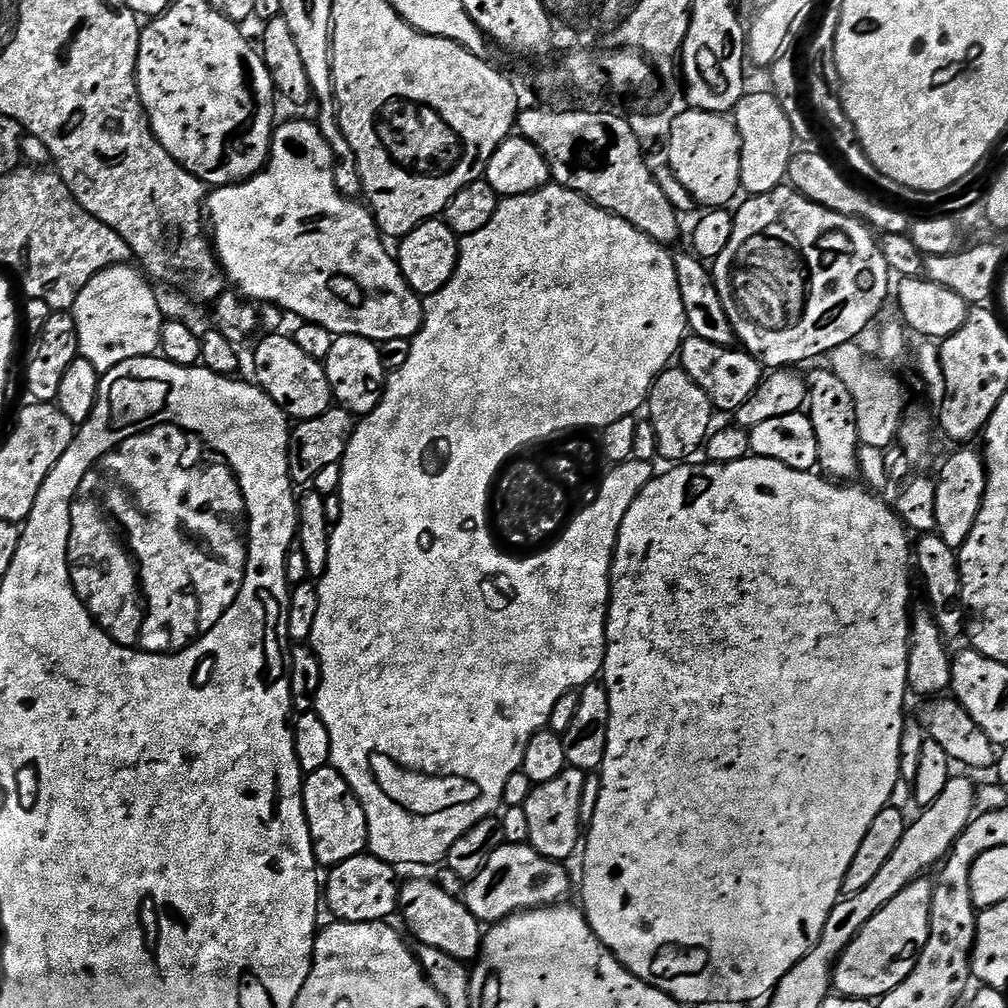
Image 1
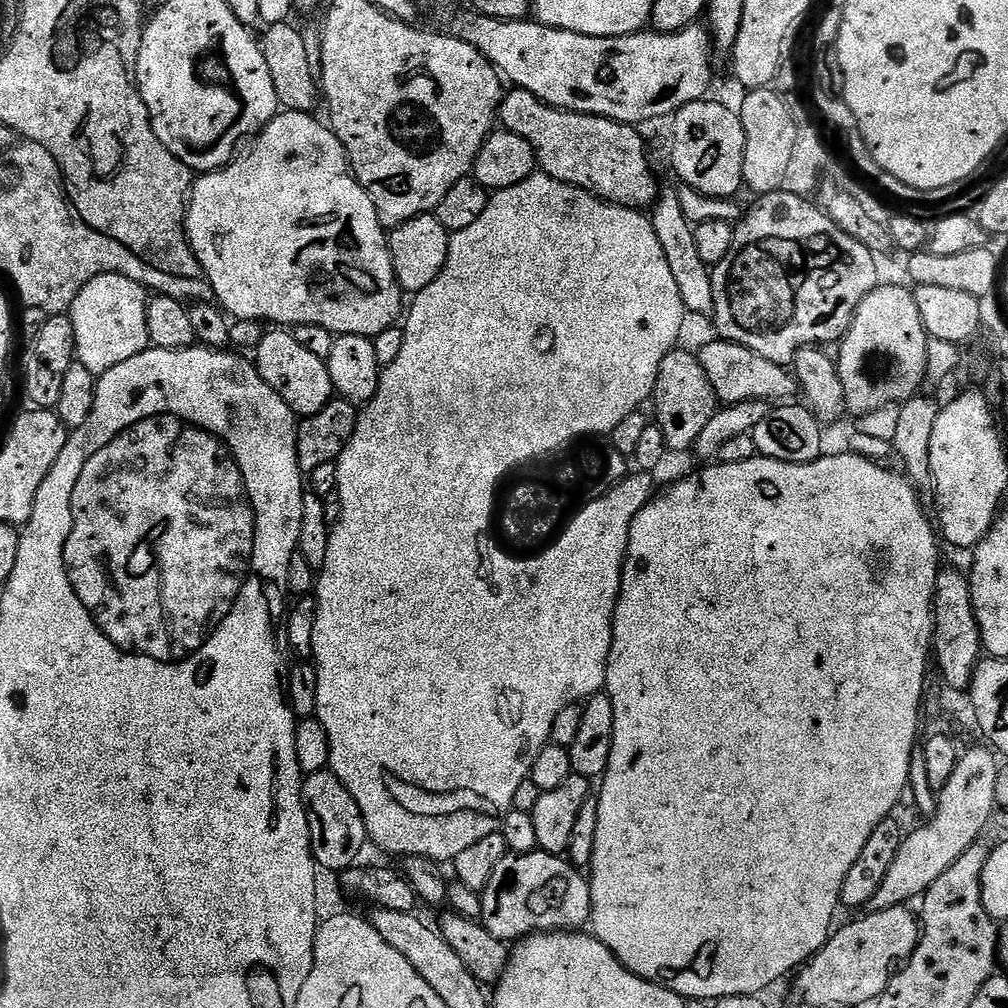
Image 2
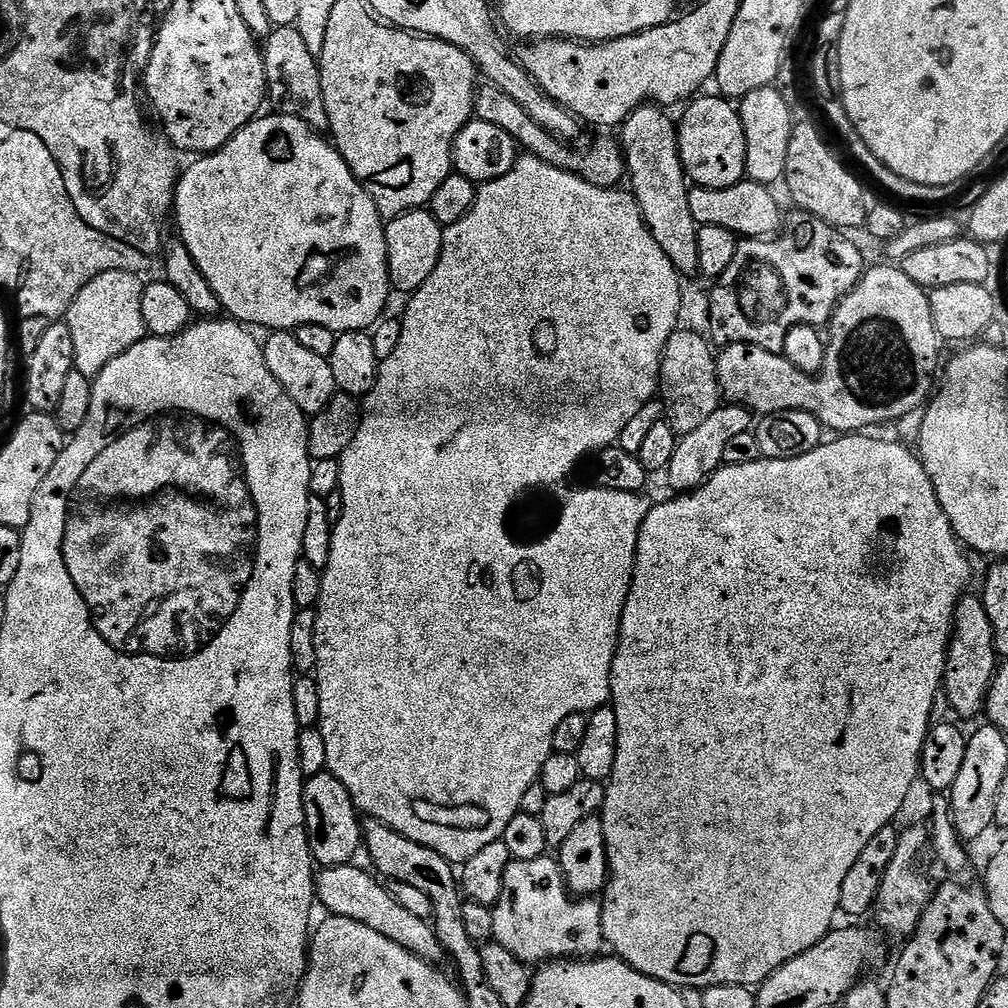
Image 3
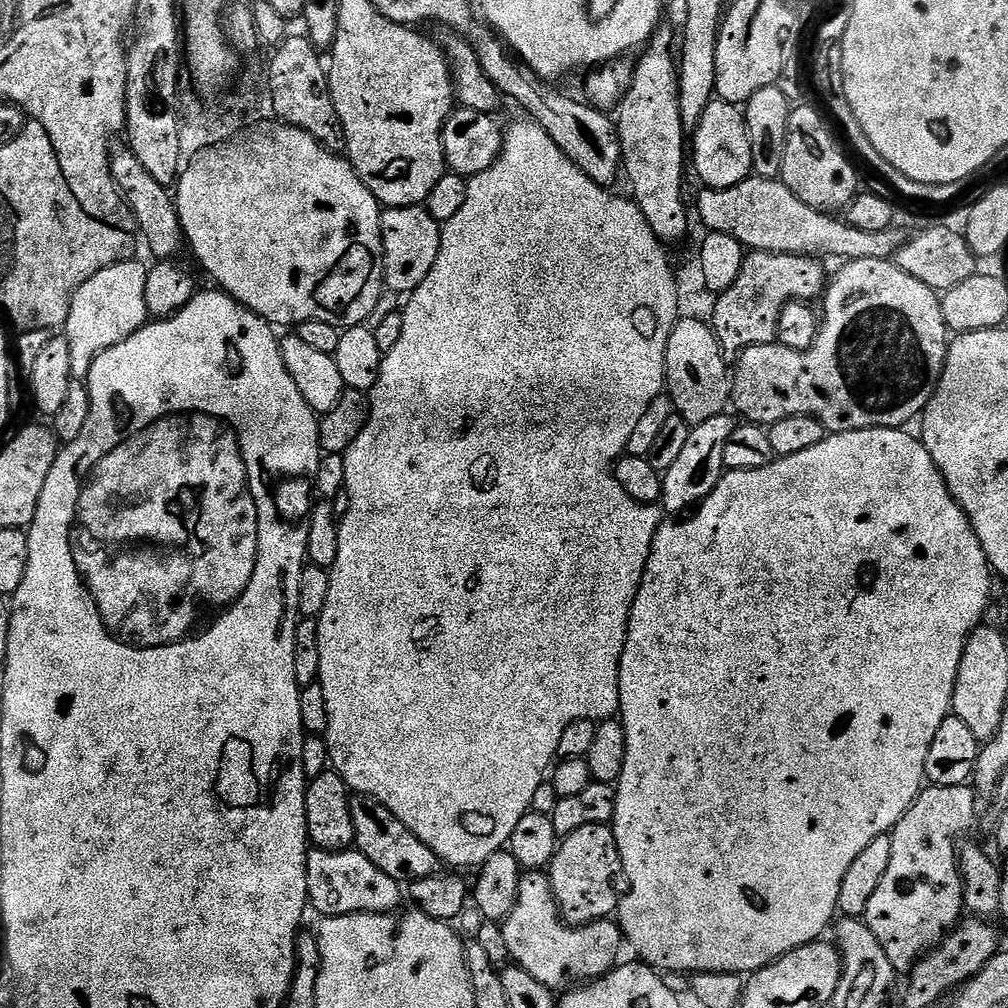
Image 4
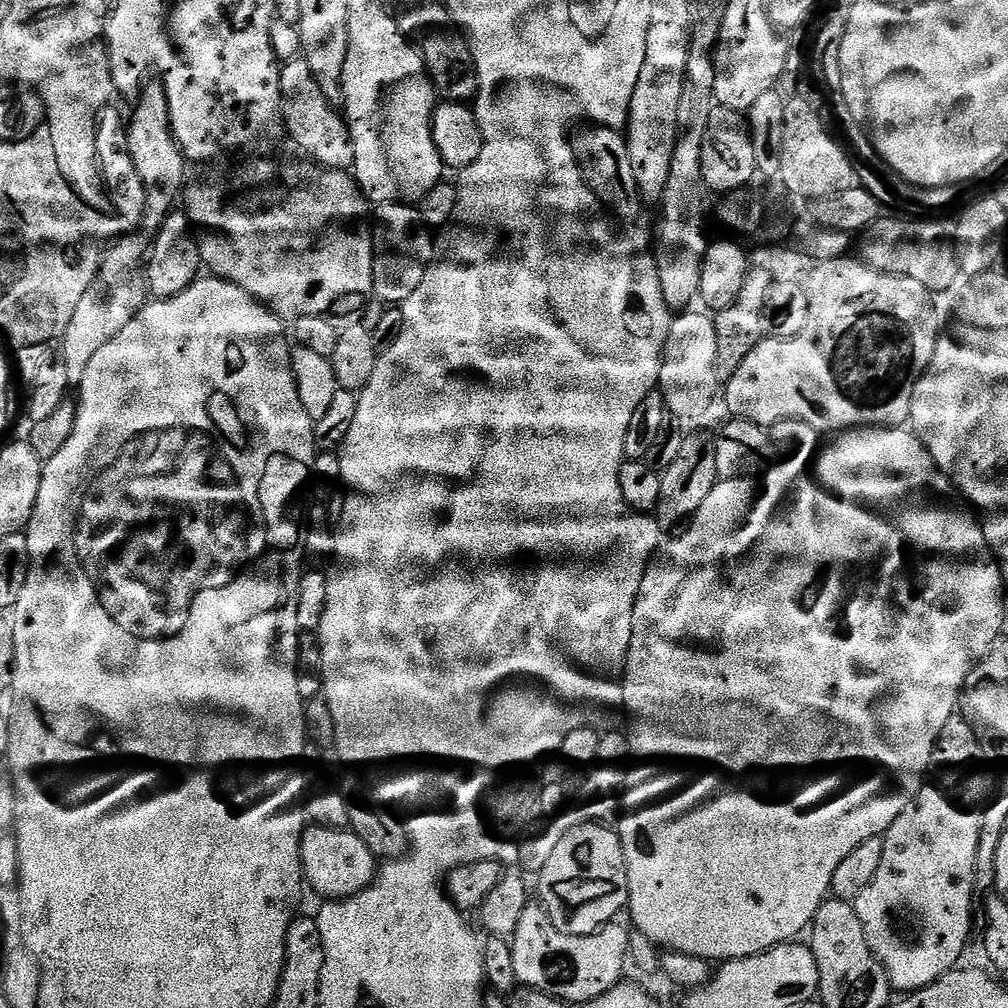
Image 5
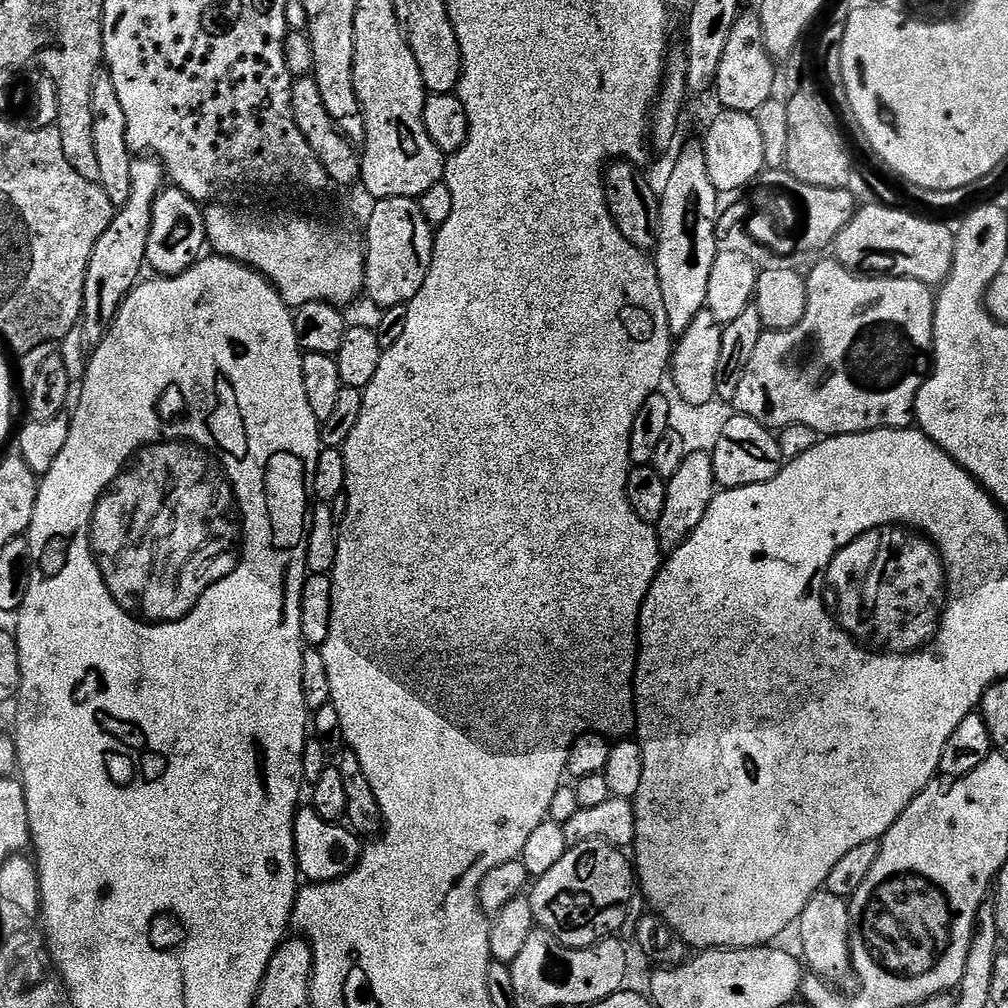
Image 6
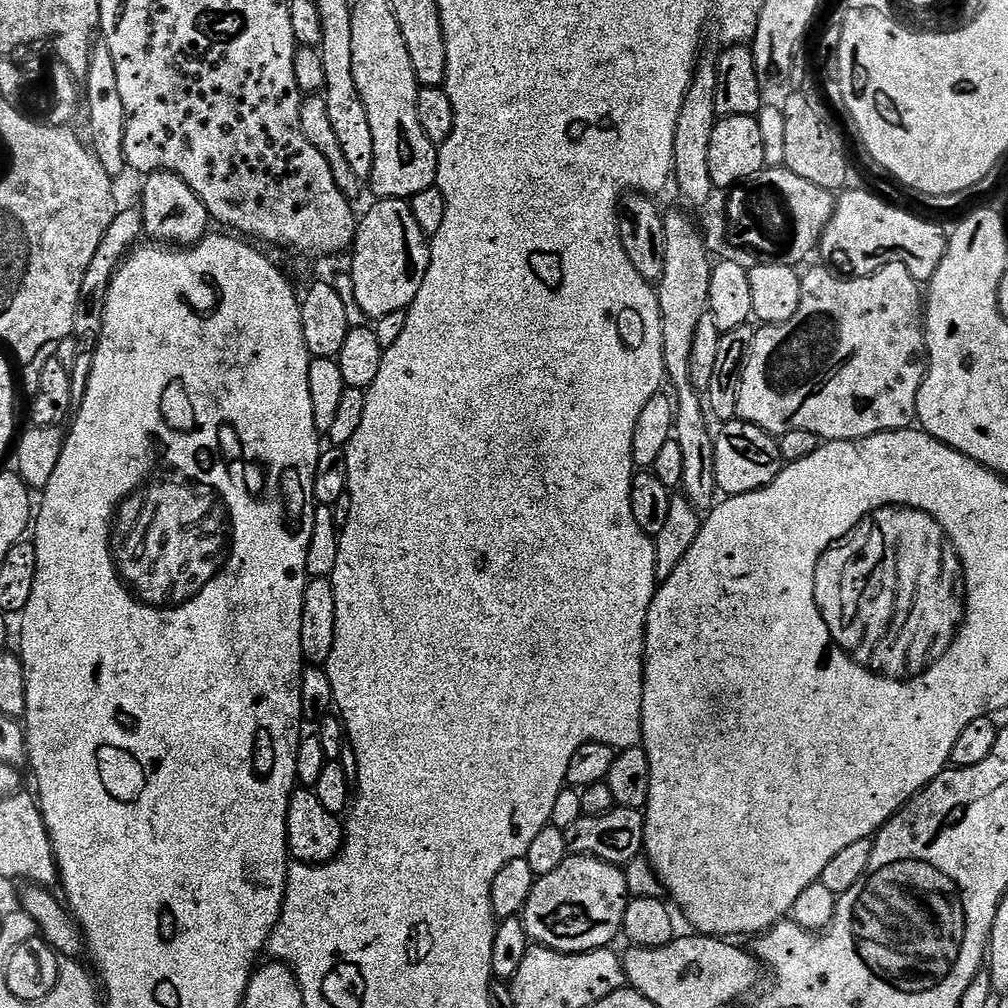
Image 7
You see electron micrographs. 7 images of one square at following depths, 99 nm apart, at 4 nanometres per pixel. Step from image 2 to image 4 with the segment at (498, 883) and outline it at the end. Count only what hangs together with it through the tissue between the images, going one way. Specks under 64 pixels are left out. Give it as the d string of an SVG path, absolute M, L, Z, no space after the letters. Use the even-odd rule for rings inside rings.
M528 870L521 875L518 896L510 914L502 921L502 927L509 957L526 970L530 978L538 978L542 986L553 990L568 990L600 979L617 967L621 959L620 944L625 943L615 919L605 918L593 924L575 926L569 924L560 915L551 879L540 870Z

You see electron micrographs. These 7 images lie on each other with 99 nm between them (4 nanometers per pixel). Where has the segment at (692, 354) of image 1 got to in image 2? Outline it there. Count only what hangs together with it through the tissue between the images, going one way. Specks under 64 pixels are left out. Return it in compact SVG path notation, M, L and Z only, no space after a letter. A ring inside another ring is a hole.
M712 338L709 344L698 348L698 355L702 370L706 370L706 378L710 378L710 386L714 386L714 394L721 405L737 404L747 400L784 402L795 397L792 395L797 395L795 375L785 365L770 362L762 358L762 354L754 354L754 350L746 346Z

